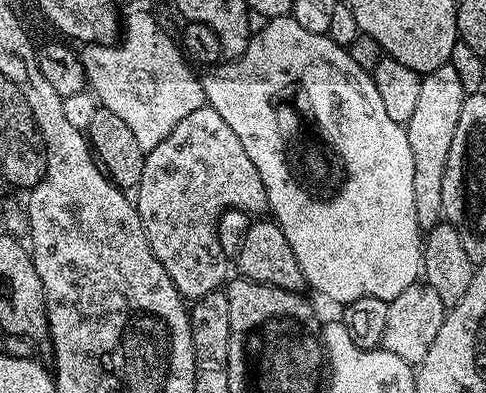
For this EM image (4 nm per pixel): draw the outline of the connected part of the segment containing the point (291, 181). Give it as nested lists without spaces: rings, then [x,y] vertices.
[[[290,16],[267,19],[264,27],[253,33],[246,52],[242,52],[235,60],[225,61],[209,70],[212,71],[202,78],[204,101],[214,108],[214,112],[218,112],[218,116],[222,116],[222,120],[226,120],[226,124],[230,124],[234,136],[242,140],[246,156],[250,156],[254,168],[258,168],[258,176],[262,176],[262,184],[266,184],[268,210],[282,228],[290,248],[294,248],[294,256],[298,256],[298,268],[302,268],[305,283],[339,304],[353,302],[362,296],[391,300],[403,289],[416,284],[422,274],[422,231],[415,215],[413,153],[410,152],[405,127],[386,116],[386,107],[378,97],[378,88],[374,88],[371,73],[358,68],[358,64],[350,60],[347,49],[339,46],[333,38],[327,34],[306,32],[306,28],[302,28],[302,24]]]

